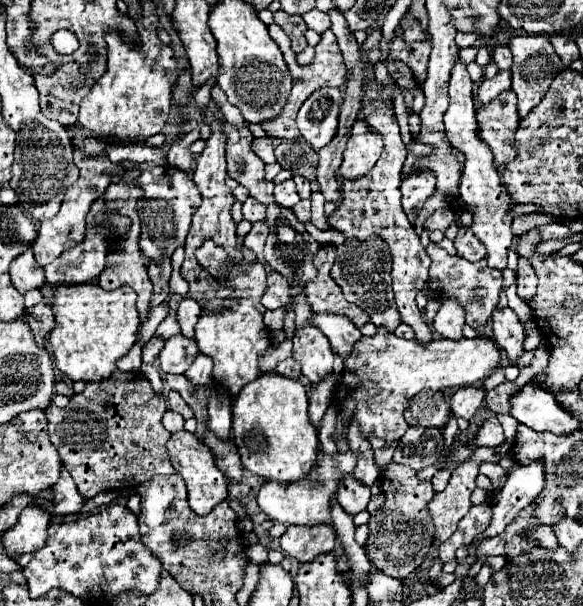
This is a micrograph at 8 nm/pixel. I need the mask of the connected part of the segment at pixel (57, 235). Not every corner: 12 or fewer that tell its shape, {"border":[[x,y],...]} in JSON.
{"border":[[75,150],[81,172],[65,192],[59,214],[41,222],[33,254],[53,262],[85,234],[93,200],[111,182],[109,158]]}

